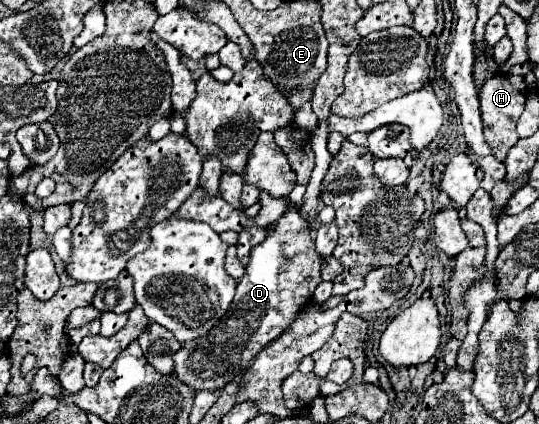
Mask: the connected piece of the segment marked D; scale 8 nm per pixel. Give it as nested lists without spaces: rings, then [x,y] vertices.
[[[289,201],[285,213],[267,231],[265,241],[251,249],[249,263],[245,267],[245,275],[237,285],[235,299],[231,301],[225,317],[211,329],[211,333],[185,343],[175,353],[177,379],[195,391],[221,391],[229,381],[239,377],[239,373],[253,361],[253,357],[265,345],[269,345],[275,337],[279,337],[279,333],[285,333],[291,327],[291,323],[295,321],[297,313],[301,313],[311,303],[313,291],[321,283],[321,275],[319,275],[321,263],[323,263],[323,257],[315,253],[315,243],[311,237],[311,229],[307,227],[307,221],[301,217],[299,207]]]

